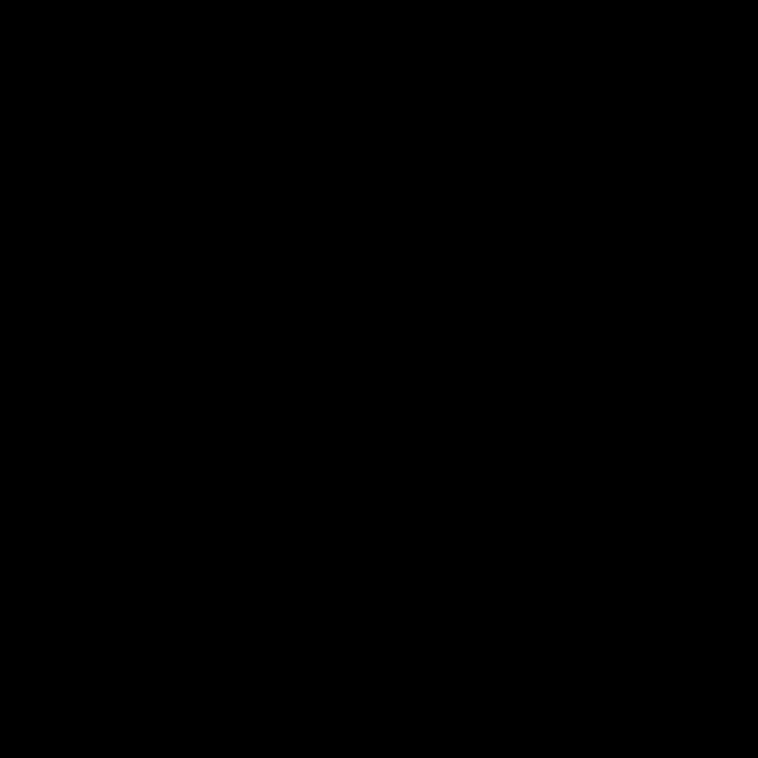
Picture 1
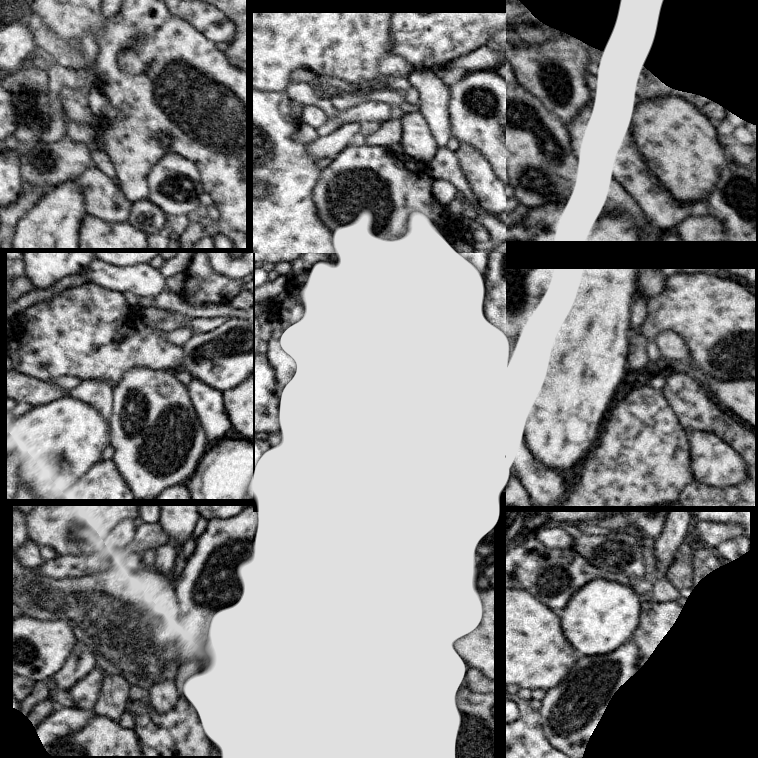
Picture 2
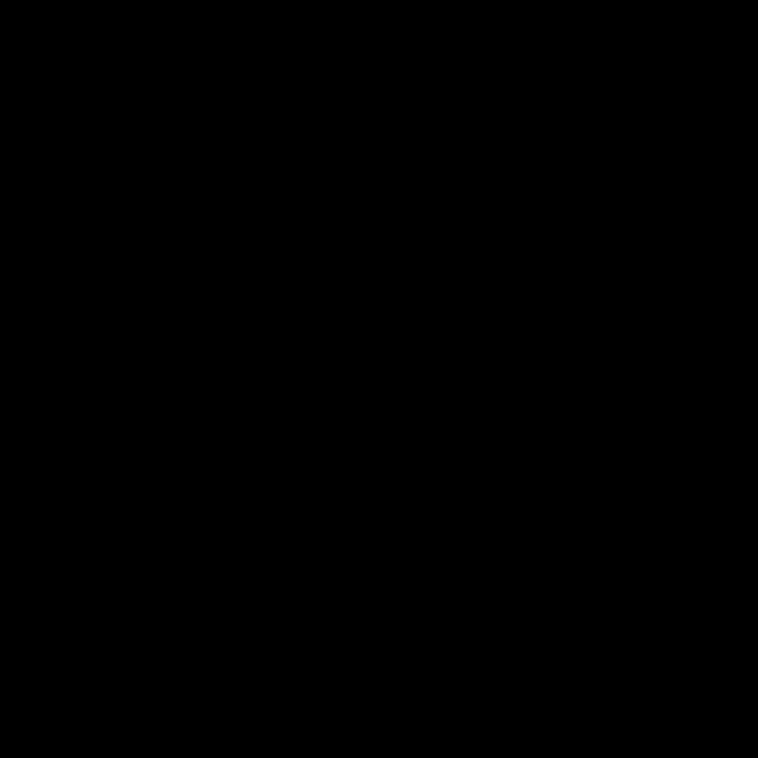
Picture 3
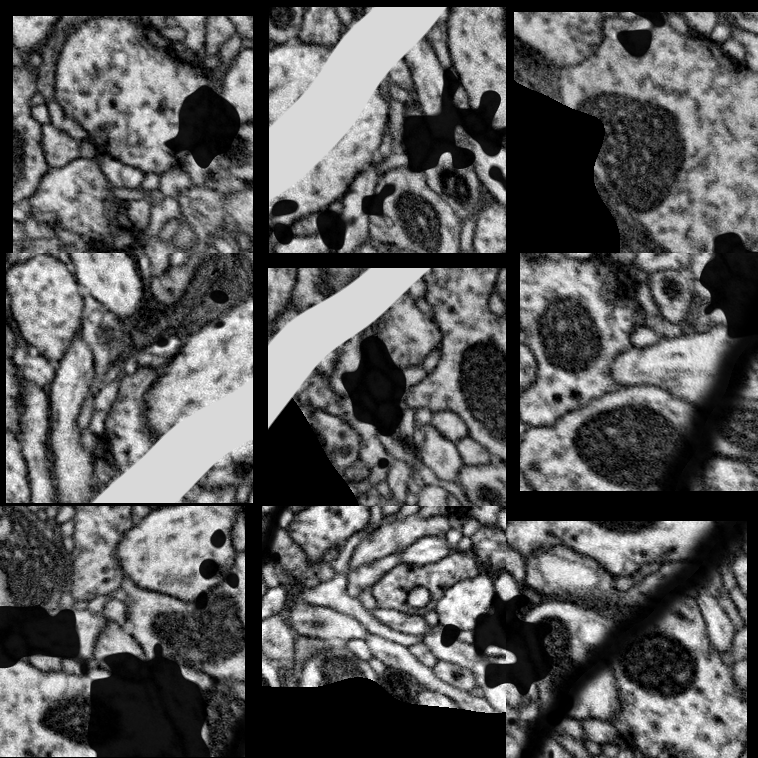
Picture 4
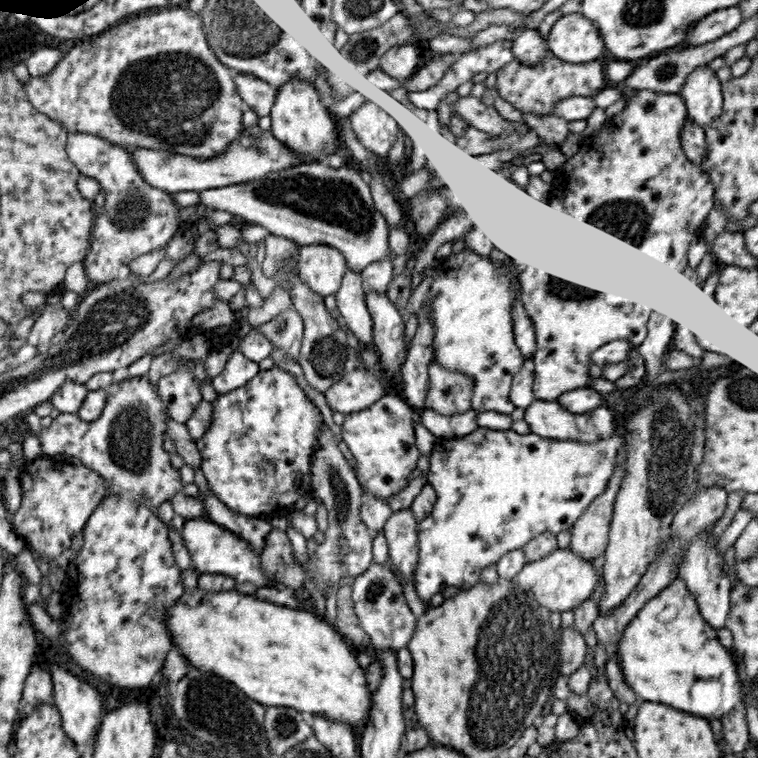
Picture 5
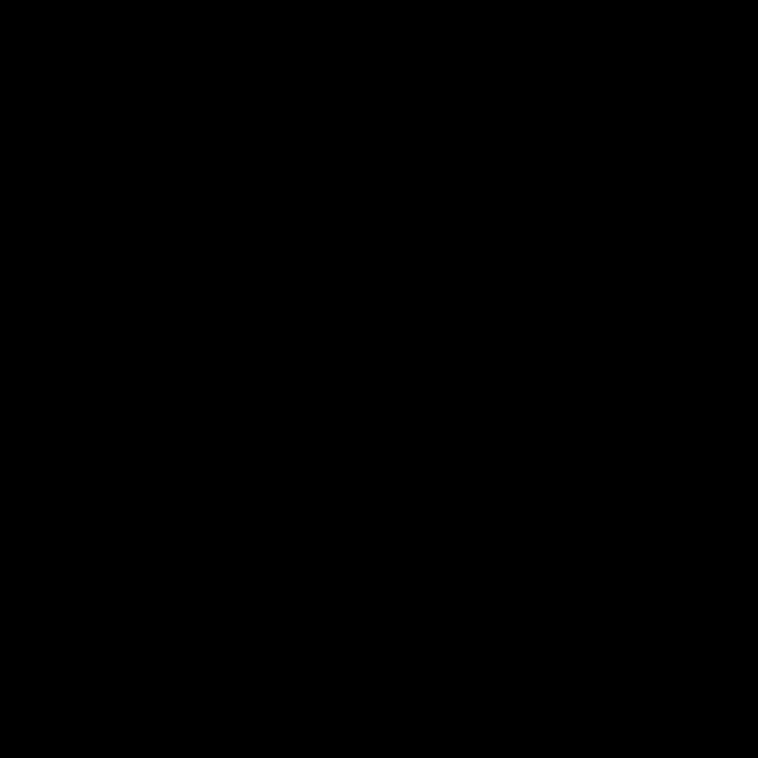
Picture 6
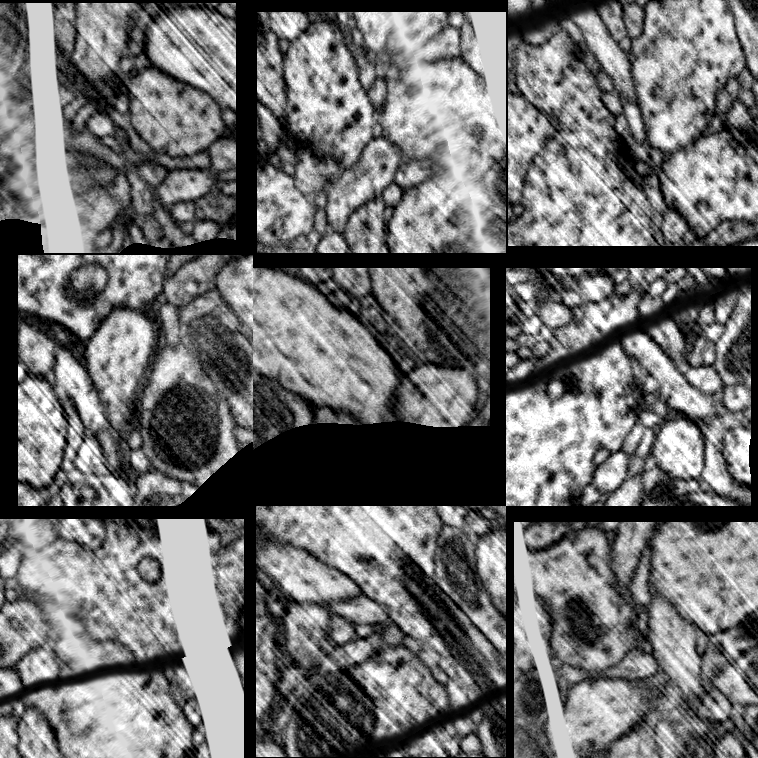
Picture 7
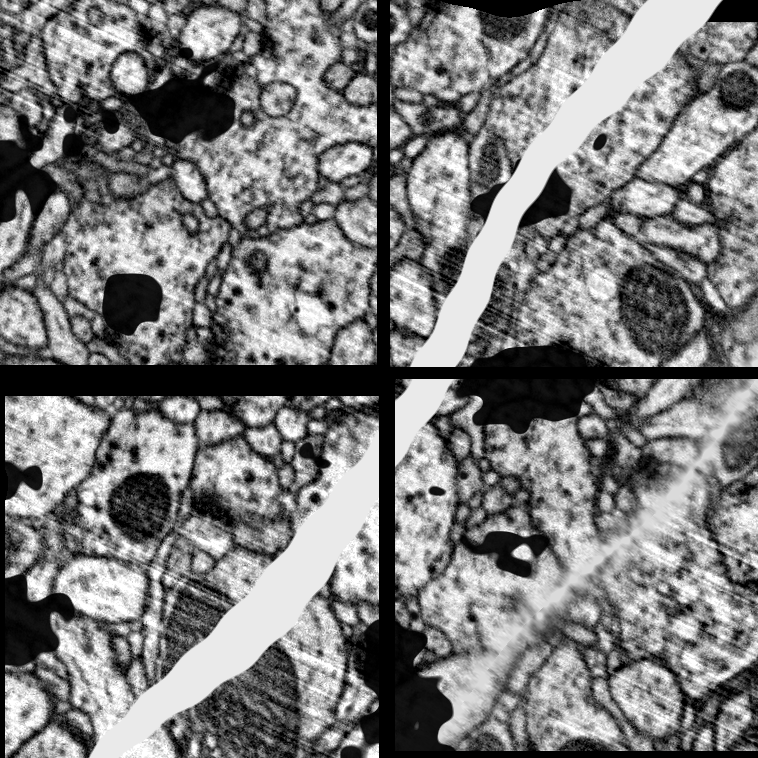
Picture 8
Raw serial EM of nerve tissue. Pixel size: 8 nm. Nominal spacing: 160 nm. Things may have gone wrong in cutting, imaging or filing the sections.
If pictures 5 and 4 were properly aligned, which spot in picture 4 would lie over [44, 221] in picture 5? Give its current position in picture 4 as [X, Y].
[719, 117]

